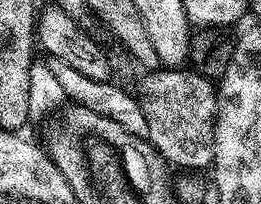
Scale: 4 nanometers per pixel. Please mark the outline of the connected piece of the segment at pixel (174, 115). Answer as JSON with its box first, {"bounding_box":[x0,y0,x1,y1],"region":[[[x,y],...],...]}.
{"bounding_box":[142,68,220,172],"region":[[[159,68],[155,71],[147,73],[144,77],[144,98],[142,97],[143,110],[145,112],[145,119],[148,120],[148,138],[147,141],[149,145],[152,144],[155,150],[168,162],[174,166],[178,166],[177,169],[180,170],[189,170],[192,172],[198,172],[200,168],[209,169],[214,162],[214,134],[215,128],[217,126],[217,117],[218,117],[218,103],[220,101],[220,96],[215,86],[215,83],[209,79],[200,76],[195,73],[193,70],[187,70],[184,68]]]}

